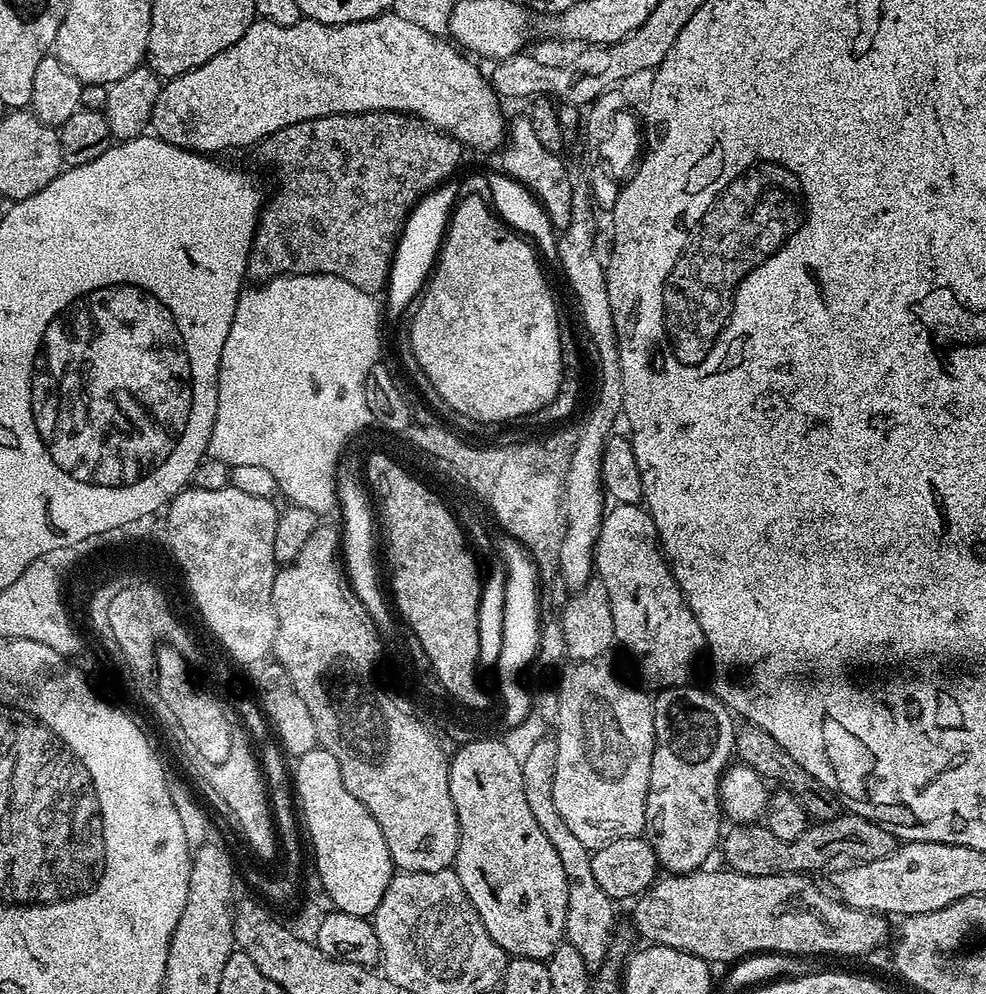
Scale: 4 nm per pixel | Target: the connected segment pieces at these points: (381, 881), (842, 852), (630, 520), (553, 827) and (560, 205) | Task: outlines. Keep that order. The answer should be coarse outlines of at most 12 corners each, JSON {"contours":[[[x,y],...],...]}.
{"contours":[[[318,746],[294,796],[333,909],[371,917],[394,875],[386,838]],[[849,812],[790,843],[735,825],[720,846],[754,877],[835,874],[898,847],[887,825]],[[613,503],[594,572],[652,690],[685,687],[704,635],[647,508]],[[555,735],[523,753],[522,794],[568,879],[564,934],[602,966],[617,905],[554,806]],[[520,114],[499,167],[529,189],[556,230],[570,226],[574,177]]]}

